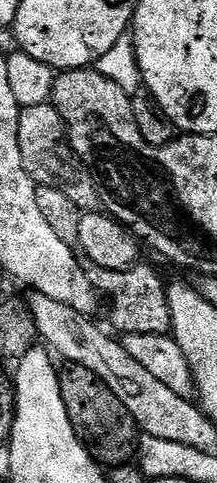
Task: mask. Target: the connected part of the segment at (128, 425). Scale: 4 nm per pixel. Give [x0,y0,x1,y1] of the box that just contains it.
[59,363,141,467]

